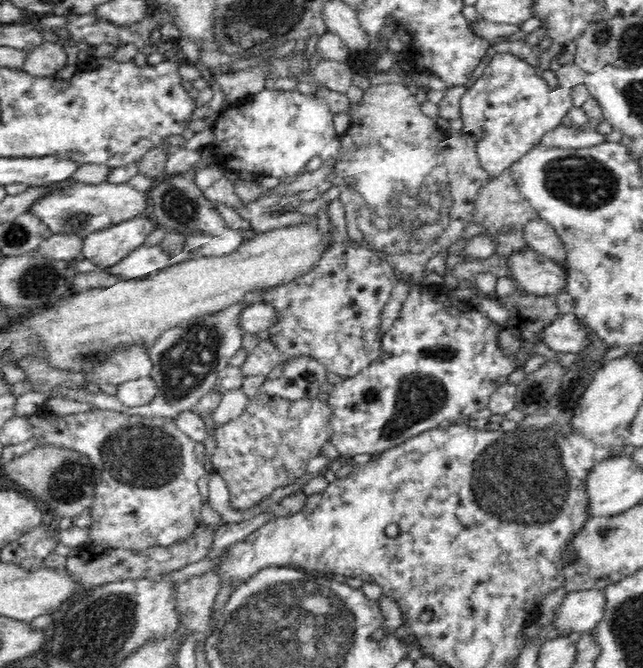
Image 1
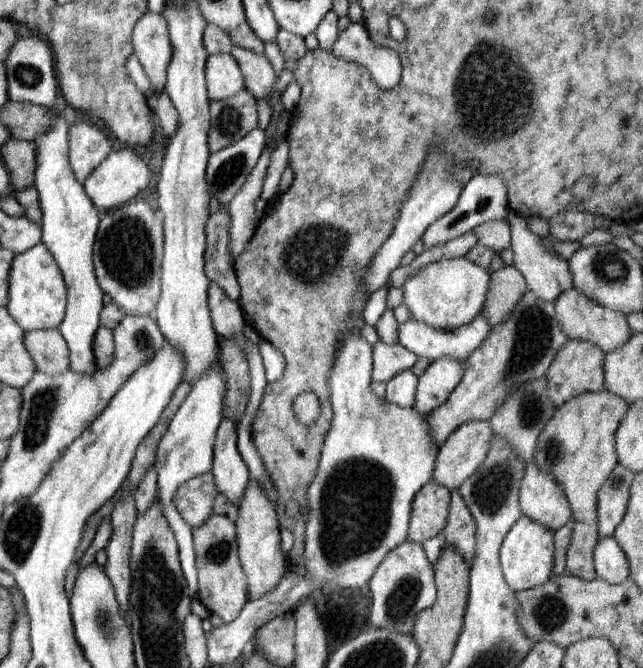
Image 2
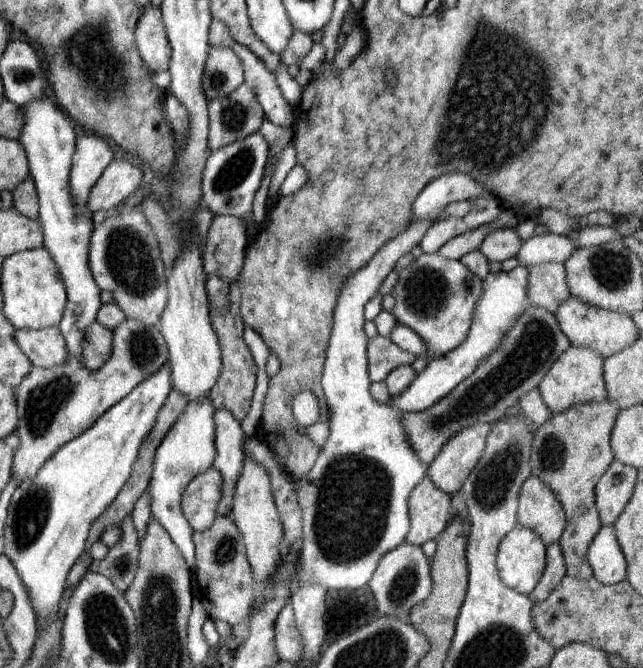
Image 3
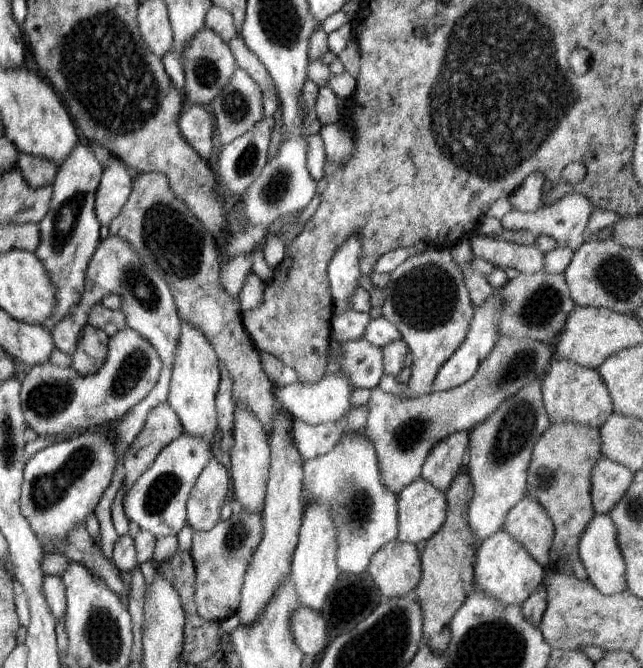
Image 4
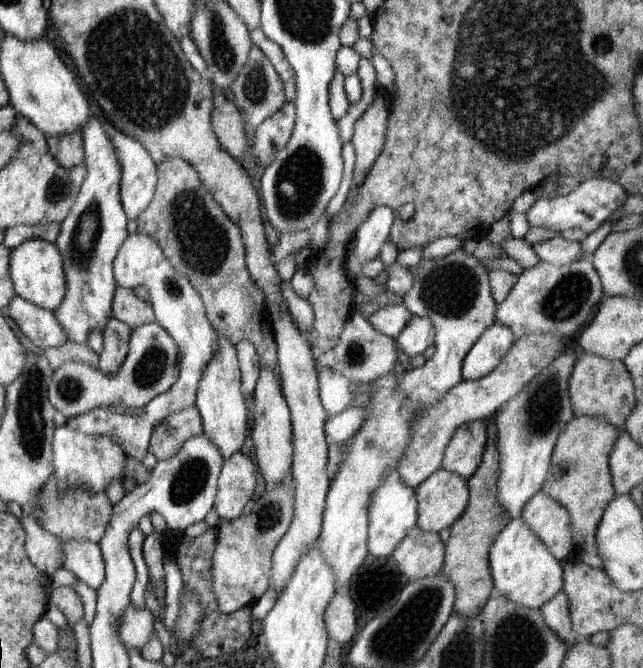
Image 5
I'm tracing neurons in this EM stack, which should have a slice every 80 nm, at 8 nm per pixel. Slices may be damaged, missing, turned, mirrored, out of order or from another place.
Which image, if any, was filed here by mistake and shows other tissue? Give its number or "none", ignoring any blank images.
1

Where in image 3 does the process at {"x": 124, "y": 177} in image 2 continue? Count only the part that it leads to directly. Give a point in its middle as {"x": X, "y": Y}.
{"x": 119, "y": 182}

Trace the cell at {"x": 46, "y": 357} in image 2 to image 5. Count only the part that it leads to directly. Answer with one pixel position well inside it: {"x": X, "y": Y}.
{"x": 41, "y": 326}

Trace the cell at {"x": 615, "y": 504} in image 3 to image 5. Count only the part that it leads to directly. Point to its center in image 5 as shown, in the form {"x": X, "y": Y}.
{"x": 630, "y": 464}

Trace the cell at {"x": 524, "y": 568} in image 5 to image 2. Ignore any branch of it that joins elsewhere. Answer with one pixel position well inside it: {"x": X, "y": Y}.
{"x": 527, "y": 558}

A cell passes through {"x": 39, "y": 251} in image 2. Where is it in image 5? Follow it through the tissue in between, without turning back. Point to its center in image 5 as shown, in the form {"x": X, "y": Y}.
{"x": 37, "y": 270}

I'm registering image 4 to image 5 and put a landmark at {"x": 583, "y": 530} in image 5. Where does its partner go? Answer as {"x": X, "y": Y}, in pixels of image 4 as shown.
{"x": 557, "y": 543}

